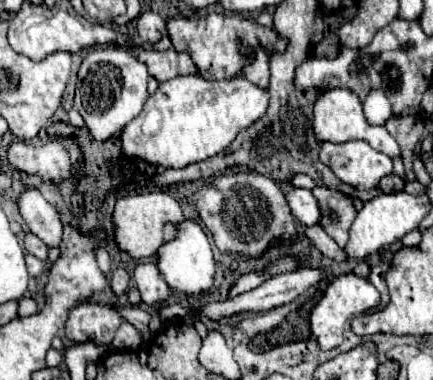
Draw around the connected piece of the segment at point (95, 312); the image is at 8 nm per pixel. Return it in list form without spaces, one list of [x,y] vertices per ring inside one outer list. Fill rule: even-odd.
[[[84,302],[70,312],[66,322],[66,338],[70,342],[94,342],[110,346],[116,330],[124,322],[116,306]]]

